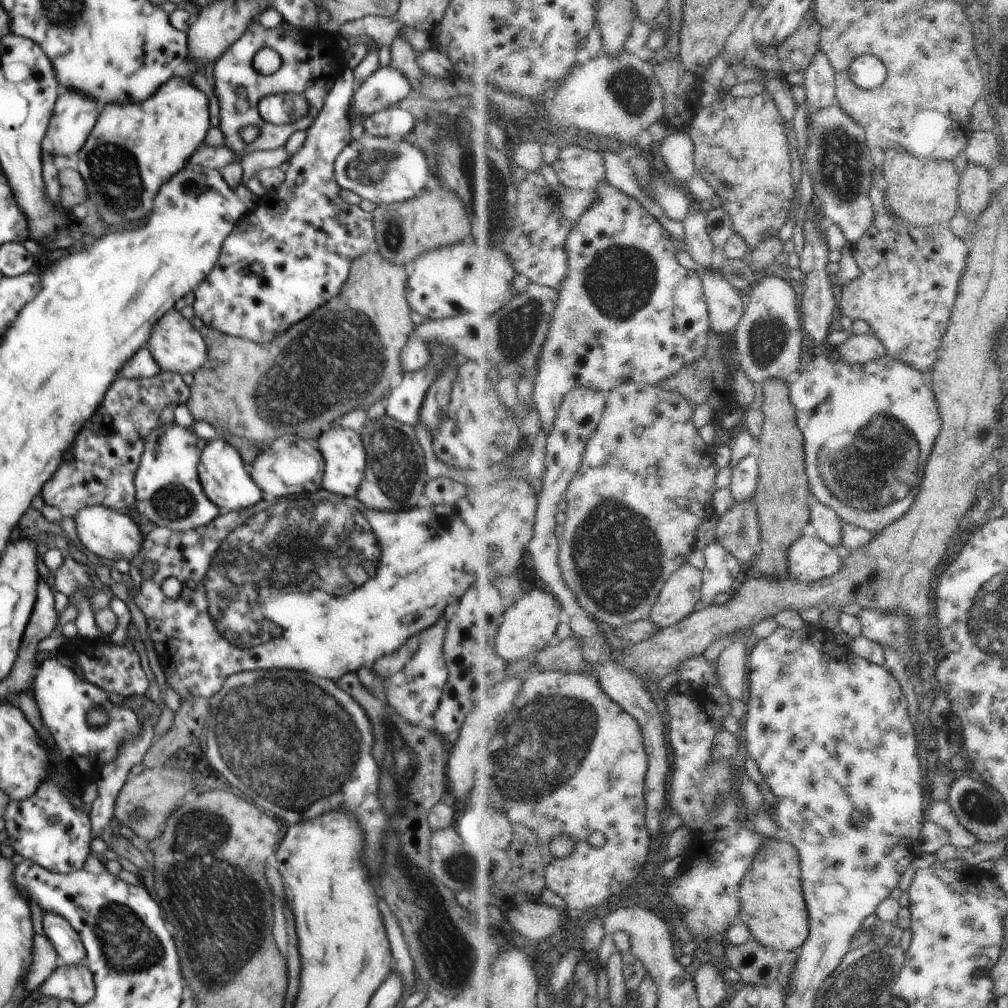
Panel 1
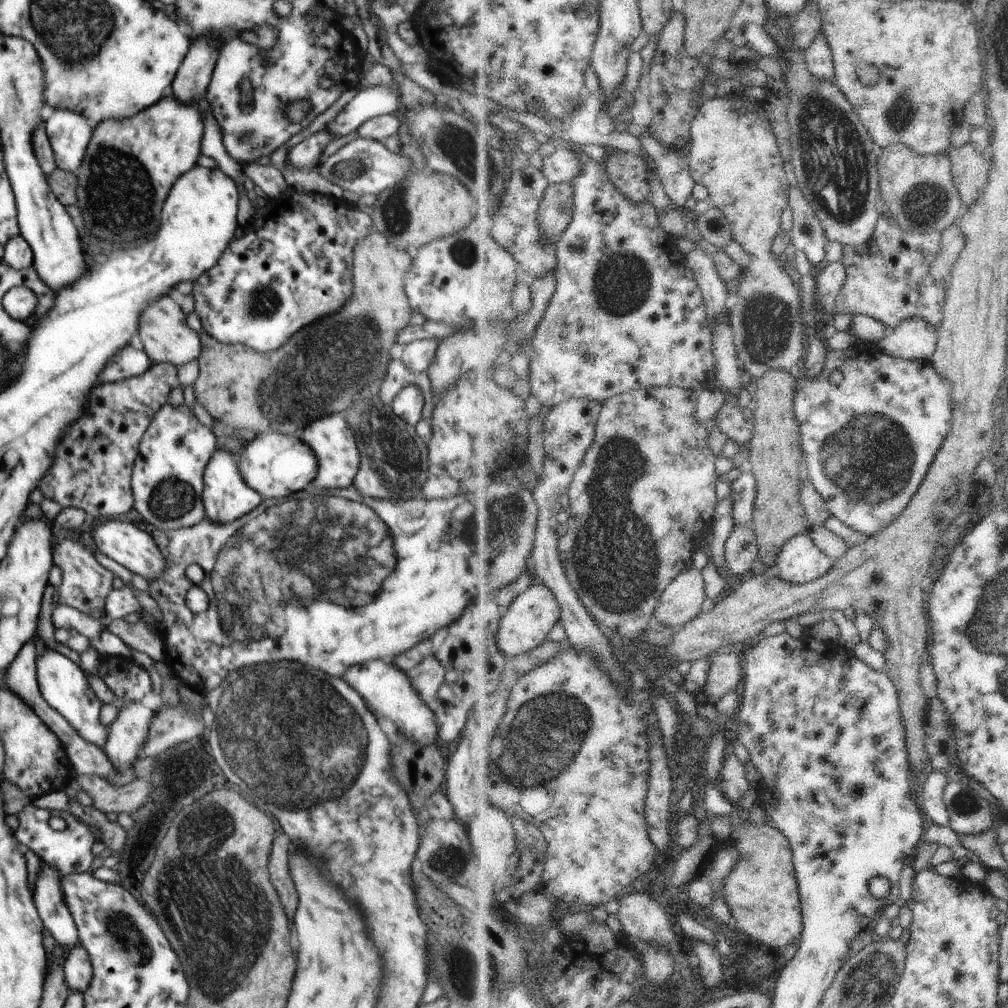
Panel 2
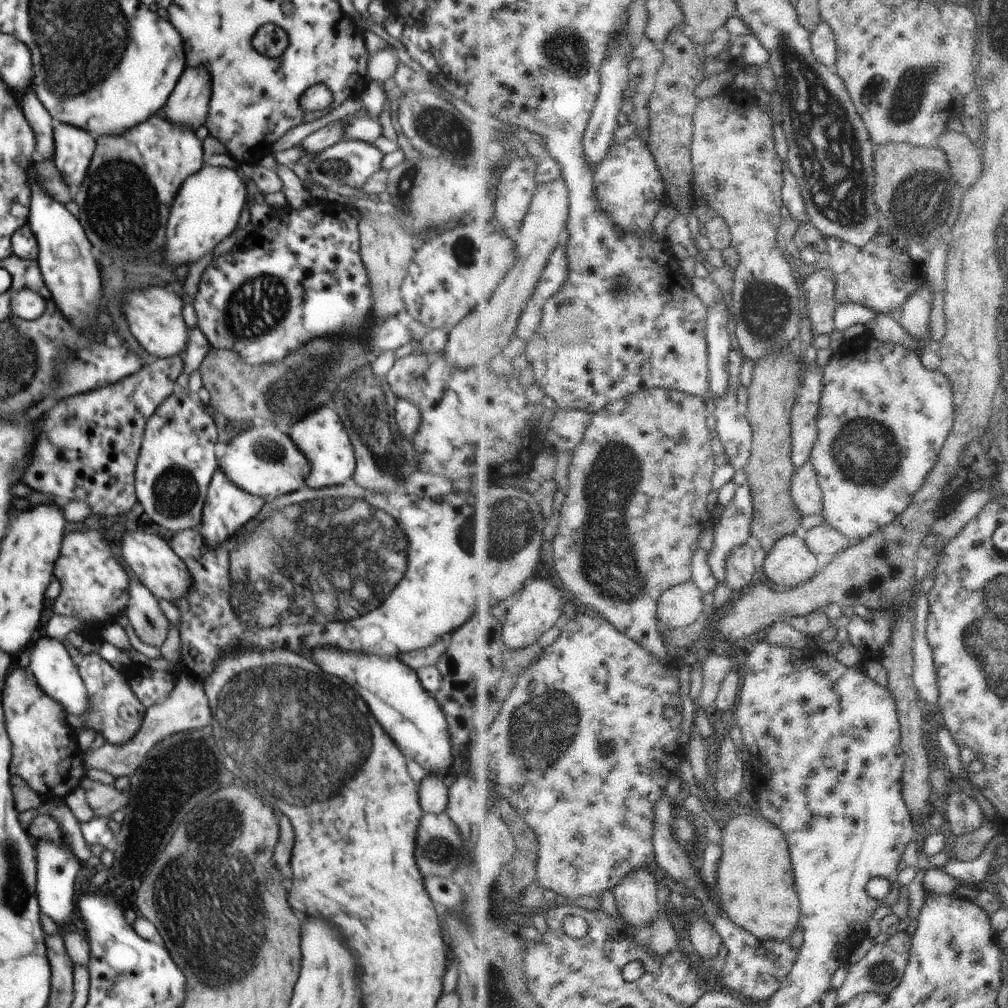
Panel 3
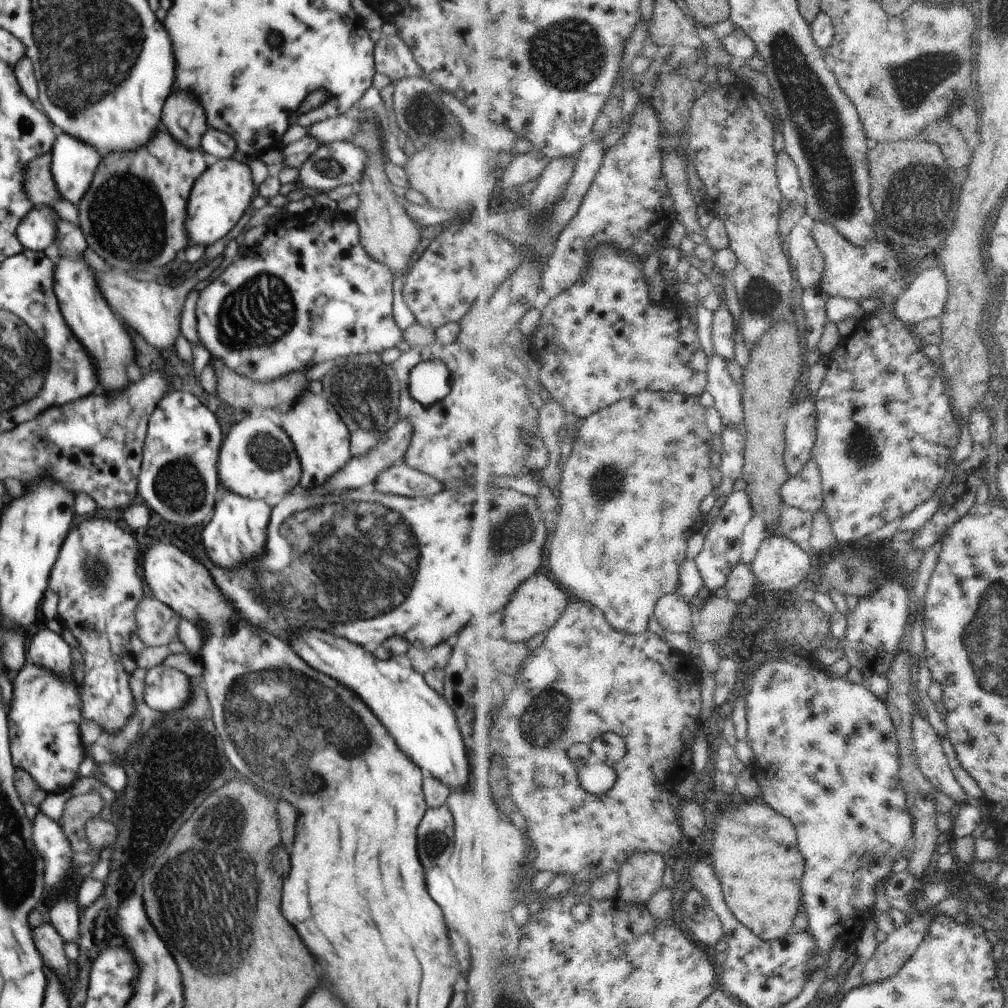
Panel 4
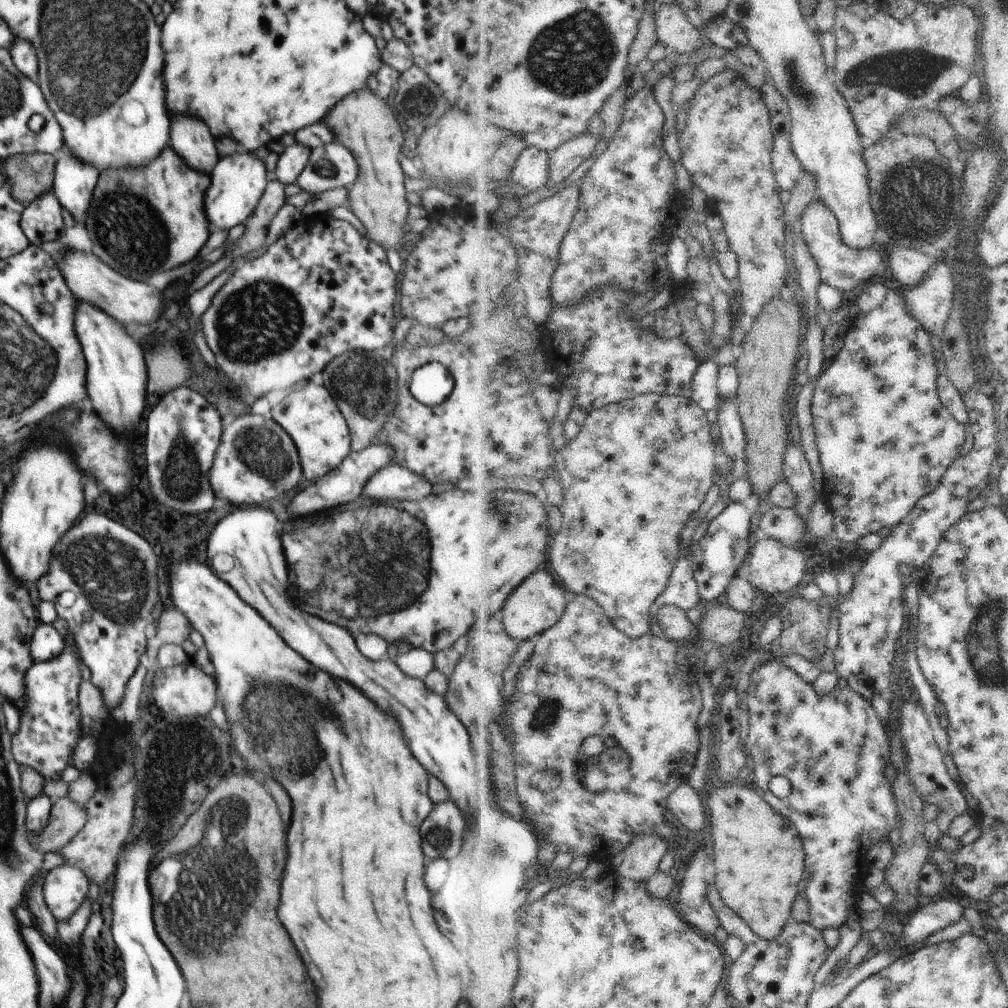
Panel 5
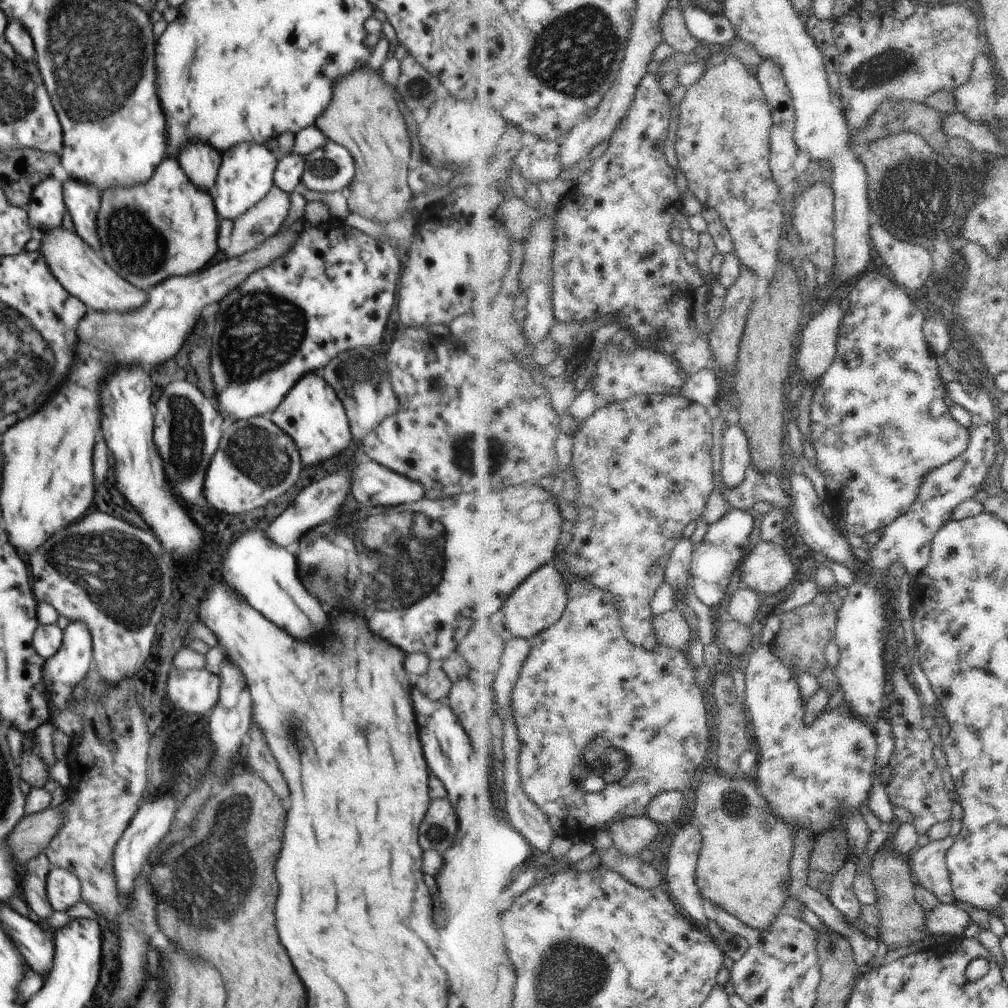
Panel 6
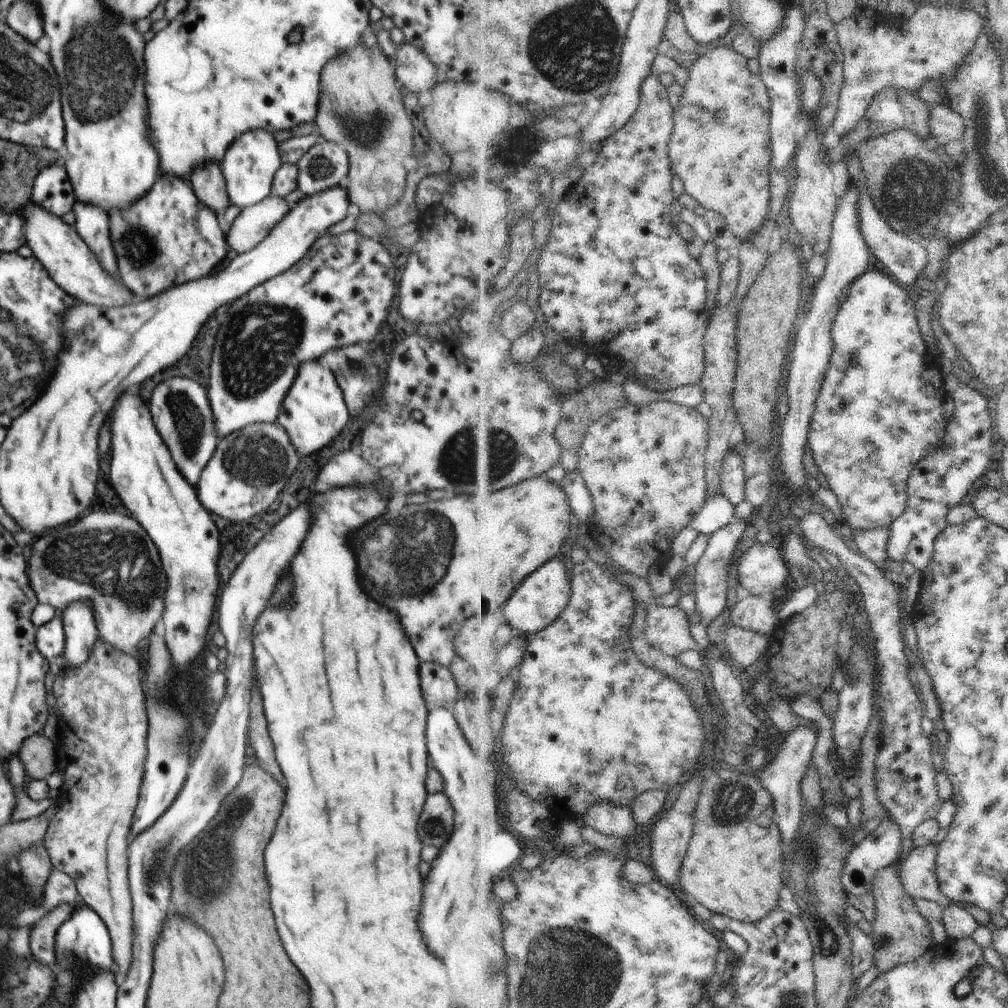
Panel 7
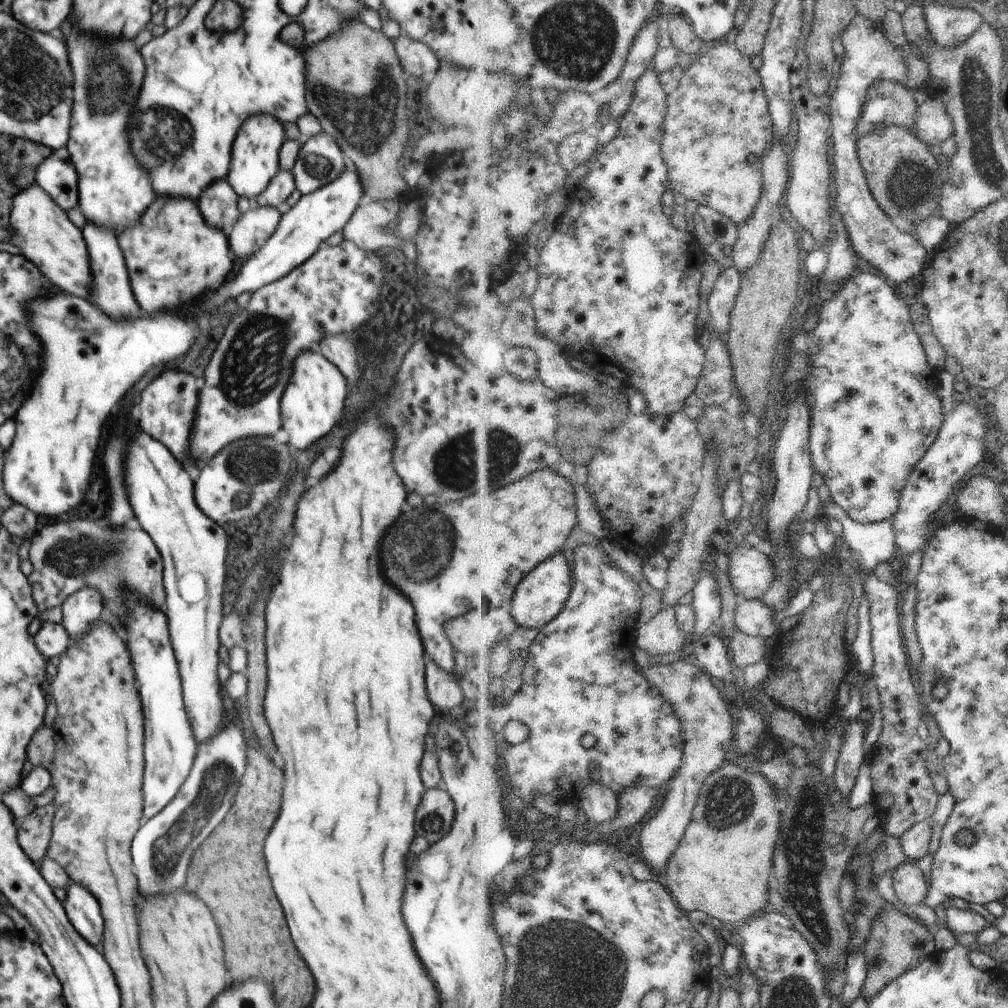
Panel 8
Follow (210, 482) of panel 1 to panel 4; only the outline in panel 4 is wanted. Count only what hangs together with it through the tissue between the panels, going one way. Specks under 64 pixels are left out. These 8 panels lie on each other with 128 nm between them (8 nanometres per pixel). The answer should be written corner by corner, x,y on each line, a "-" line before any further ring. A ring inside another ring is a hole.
223,488
220,501
214,504
214,513
208,526
202,532
202,550
208,558
220,568
236,568
244,564
244,560
258,558
266,548
266,528
270,522
270,512
274,511
274,503
264,500
245,498

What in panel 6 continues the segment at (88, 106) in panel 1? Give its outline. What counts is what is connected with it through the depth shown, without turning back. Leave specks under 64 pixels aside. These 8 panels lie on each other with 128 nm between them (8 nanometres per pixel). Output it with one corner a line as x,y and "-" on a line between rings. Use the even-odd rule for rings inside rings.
68,178
63,182
63,195
67,211
75,224
74,231
97,253
101,253
101,242
97,235
101,192
83,181

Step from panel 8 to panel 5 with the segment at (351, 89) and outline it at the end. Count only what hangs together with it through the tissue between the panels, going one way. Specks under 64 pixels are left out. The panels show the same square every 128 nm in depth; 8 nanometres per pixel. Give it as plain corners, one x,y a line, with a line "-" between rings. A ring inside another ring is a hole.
368,86
344,97
324,116
322,122
332,129
335,140
355,156
359,173
354,184
347,188
352,211
368,230
368,239
386,249
399,250
406,228
410,204
406,199
404,173
399,161
404,137
402,124
388,102

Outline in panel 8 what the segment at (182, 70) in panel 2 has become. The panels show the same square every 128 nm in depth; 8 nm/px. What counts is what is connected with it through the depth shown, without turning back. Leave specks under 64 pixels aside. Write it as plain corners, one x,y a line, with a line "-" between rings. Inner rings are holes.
226,179
217,180
204,189
200,197
200,212
207,224
217,229
233,226
241,215
238,197

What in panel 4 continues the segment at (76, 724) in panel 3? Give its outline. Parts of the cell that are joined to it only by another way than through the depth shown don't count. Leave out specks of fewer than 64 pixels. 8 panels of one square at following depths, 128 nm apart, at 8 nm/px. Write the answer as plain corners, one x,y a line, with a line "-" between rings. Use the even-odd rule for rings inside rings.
92,518
72,526
49,578
48,589
58,594
58,619
68,624
67,628
78,641
79,651
84,659
84,680
79,687
82,720
96,722
108,734
118,734
138,710
129,686
130,675
122,666
122,658
126,654
131,656
130,636
137,634
134,612
144,596
144,582
138,572
141,568
140,561
138,542
132,538
132,532
124,532
108,520

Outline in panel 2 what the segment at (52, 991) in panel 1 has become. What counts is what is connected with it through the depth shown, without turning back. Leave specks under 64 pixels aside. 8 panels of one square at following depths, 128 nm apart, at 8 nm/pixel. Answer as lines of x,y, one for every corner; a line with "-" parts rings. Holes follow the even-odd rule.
78,942
63,965
64,980
66,986
70,988
70,992
86,992
90,988
90,982
93,978
92,964
86,951
86,948

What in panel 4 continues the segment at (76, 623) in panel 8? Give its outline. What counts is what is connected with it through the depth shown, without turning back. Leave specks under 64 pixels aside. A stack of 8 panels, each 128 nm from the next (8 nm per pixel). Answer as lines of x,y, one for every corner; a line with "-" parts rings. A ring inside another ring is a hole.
27,662
12,676
12,685
7,716
13,766
28,772
47,795
69,791
87,770
79,728
82,702
74,679
64,680
46,668

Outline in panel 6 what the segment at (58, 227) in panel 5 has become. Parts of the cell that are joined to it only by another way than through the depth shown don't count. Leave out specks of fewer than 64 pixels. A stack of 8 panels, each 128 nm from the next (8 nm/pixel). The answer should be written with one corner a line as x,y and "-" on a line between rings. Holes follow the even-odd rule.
50,176
37,184
26,211
36,235
44,230
60,227
62,216
67,211
63,182

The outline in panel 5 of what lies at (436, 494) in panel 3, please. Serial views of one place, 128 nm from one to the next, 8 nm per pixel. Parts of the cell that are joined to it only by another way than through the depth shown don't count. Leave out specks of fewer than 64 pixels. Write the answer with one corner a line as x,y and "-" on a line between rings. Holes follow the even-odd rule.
390,462
366,481
361,496
380,505
388,501
419,501
432,492
432,485
419,474

